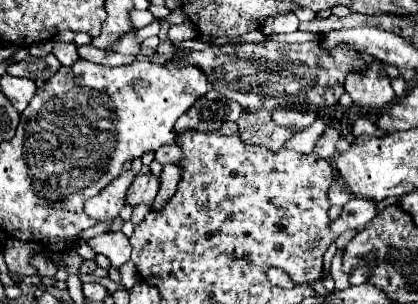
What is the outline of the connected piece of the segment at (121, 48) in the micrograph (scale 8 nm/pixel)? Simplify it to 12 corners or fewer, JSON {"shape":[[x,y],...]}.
{"shape":[[132,34],[120,38],[112,50],[120,54],[138,54],[138,40]]}

